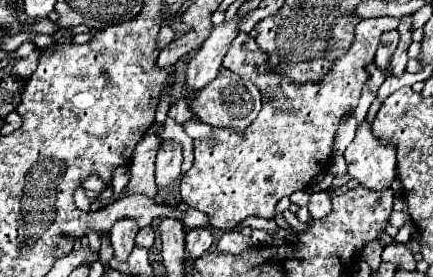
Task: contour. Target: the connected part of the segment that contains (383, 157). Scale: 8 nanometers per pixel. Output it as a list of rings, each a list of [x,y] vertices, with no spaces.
[[[367,120],[357,128],[355,140],[345,150],[347,170],[351,178],[357,178],[369,190],[391,188],[395,178],[395,146],[385,144],[371,130]]]

